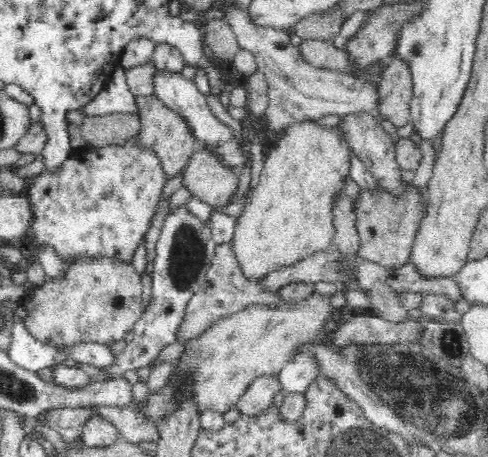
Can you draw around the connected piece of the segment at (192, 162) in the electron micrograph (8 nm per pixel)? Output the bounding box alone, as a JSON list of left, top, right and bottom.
[181,147,238,207]

